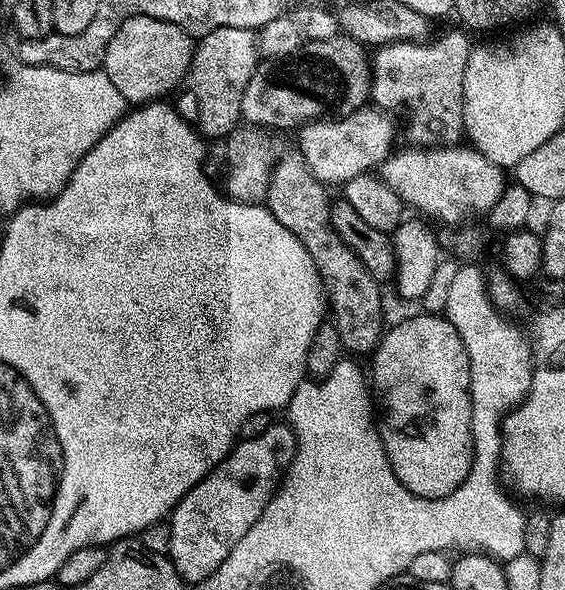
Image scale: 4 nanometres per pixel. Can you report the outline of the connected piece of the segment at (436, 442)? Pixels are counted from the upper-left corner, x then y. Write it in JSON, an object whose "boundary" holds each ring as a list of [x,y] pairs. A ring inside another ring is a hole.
{"boundary":[[[415,314],[412,318],[407,318],[404,322],[397,323],[392,330],[390,327],[384,333],[383,337],[379,340],[378,346],[373,351],[371,360],[371,374],[369,370],[369,378],[373,383],[374,393],[378,397],[379,394],[383,397],[383,418],[381,414],[383,447],[389,456],[389,464],[393,468],[397,480],[401,480],[401,484],[405,484],[405,488],[409,488],[409,492],[413,492],[422,498],[444,498],[445,496],[449,496],[469,476],[471,465],[475,463],[475,441],[471,435],[471,377],[469,376],[469,356],[467,355],[465,344],[457,332],[457,328],[453,328],[453,324],[449,324],[446,316],[439,315],[438,318],[435,314]]]}

